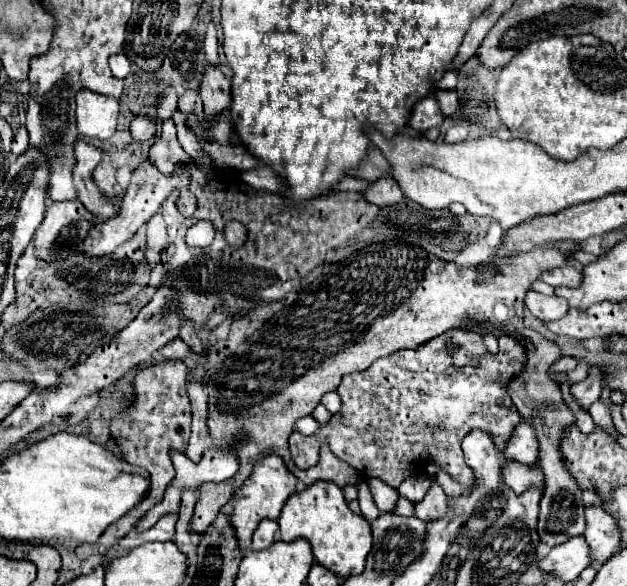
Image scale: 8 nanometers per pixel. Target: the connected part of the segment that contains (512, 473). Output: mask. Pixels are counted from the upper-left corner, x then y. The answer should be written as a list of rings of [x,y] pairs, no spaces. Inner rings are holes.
[[[505,461],[501,467],[501,477],[509,489],[513,489],[517,495],[525,493],[529,487],[543,487],[545,475],[541,473],[541,467],[533,465],[519,465],[517,461]]]

